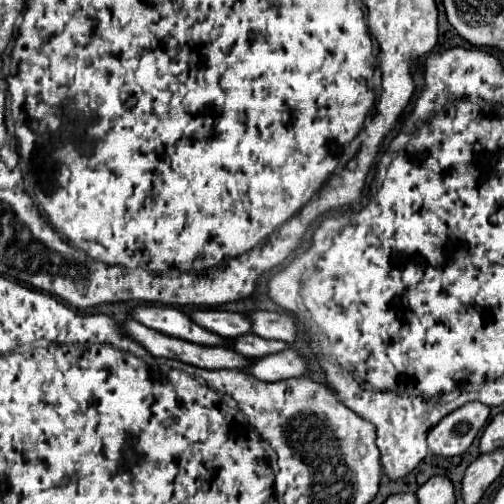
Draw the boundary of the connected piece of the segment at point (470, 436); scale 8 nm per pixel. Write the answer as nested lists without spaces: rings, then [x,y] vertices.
[[[469,402],[443,418],[431,432],[429,432],[429,450],[435,456],[451,458],[463,454],[471,442],[475,440],[477,432],[485,426],[489,418],[489,408],[481,406],[481,402]]]

